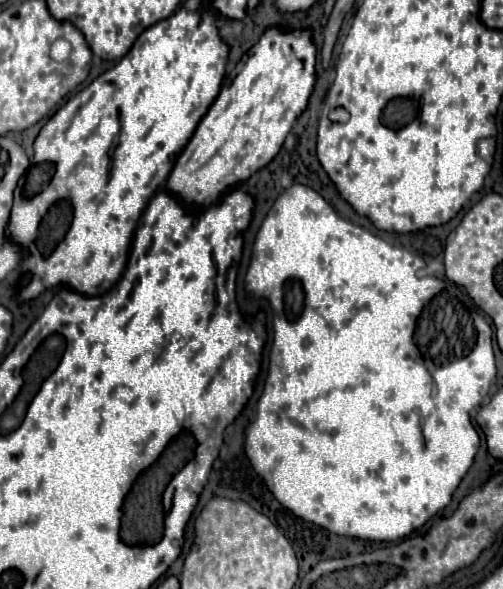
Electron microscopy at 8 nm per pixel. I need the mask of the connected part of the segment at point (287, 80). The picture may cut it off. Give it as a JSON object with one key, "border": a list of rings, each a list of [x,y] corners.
{"border":[[[268,27],[258,43],[230,71],[228,83],[222,87],[220,95],[196,127],[190,143],[178,157],[168,179],[168,191],[190,205],[212,205],[220,199],[220,195],[246,181],[260,167],[268,165],[280,151],[292,123],[306,109],[316,77],[316,45],[312,39],[312,29],[282,31],[280,27]]]}

